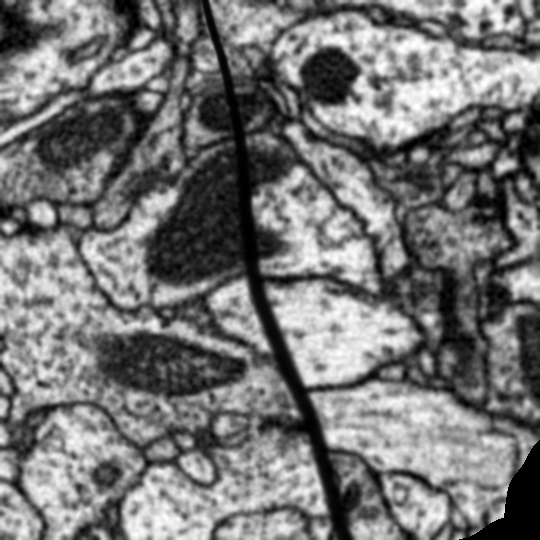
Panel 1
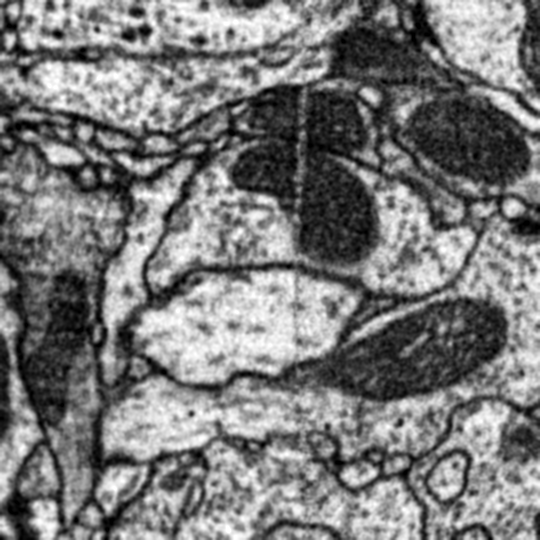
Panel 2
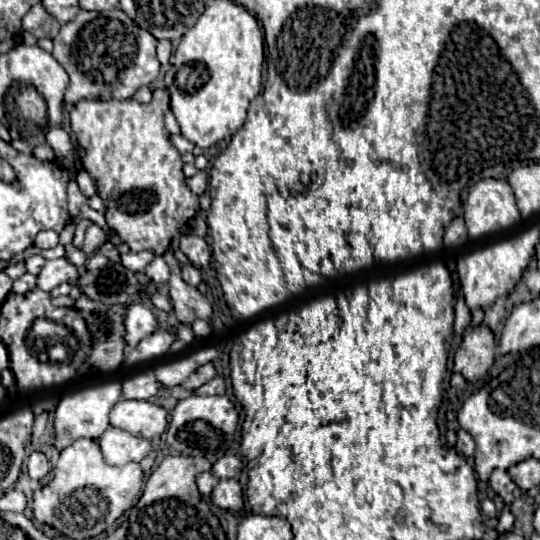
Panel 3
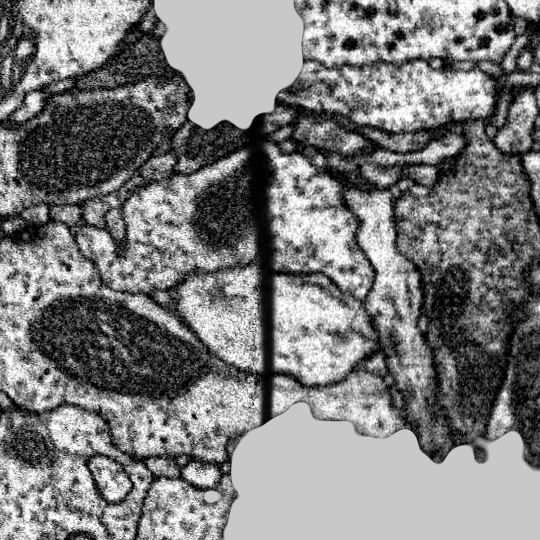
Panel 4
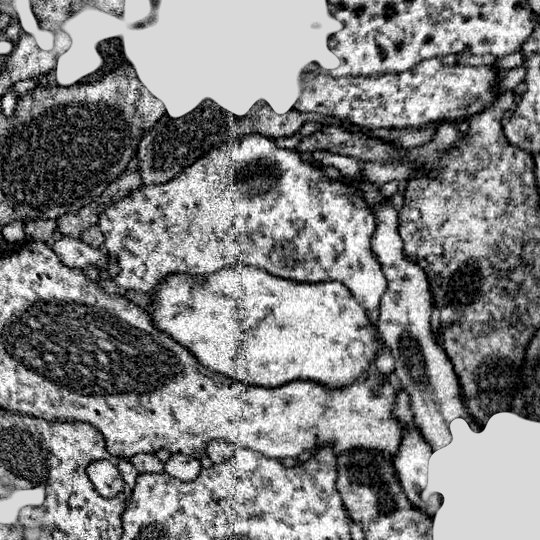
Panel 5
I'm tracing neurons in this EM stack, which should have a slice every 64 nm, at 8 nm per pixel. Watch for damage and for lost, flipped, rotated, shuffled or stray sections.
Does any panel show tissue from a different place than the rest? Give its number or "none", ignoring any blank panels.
3

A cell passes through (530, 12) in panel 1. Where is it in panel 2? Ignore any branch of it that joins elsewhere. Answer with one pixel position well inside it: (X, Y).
(8, 40)

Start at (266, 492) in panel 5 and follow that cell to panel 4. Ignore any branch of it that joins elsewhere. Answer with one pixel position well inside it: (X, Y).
(185, 538)

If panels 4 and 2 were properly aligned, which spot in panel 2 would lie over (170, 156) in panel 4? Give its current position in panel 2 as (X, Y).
(389, 155)

